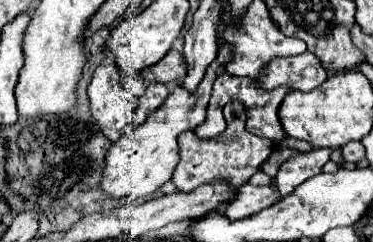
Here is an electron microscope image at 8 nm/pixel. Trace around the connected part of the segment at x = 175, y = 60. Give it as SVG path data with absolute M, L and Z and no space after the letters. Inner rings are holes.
M170 49L170 59L164 57L158 67L156 67L156 73L140 73L140 79L142 81L160 81L164 85L168 83L180 83L184 77L186 77L186 61L182 57L182 53L178 49Z

